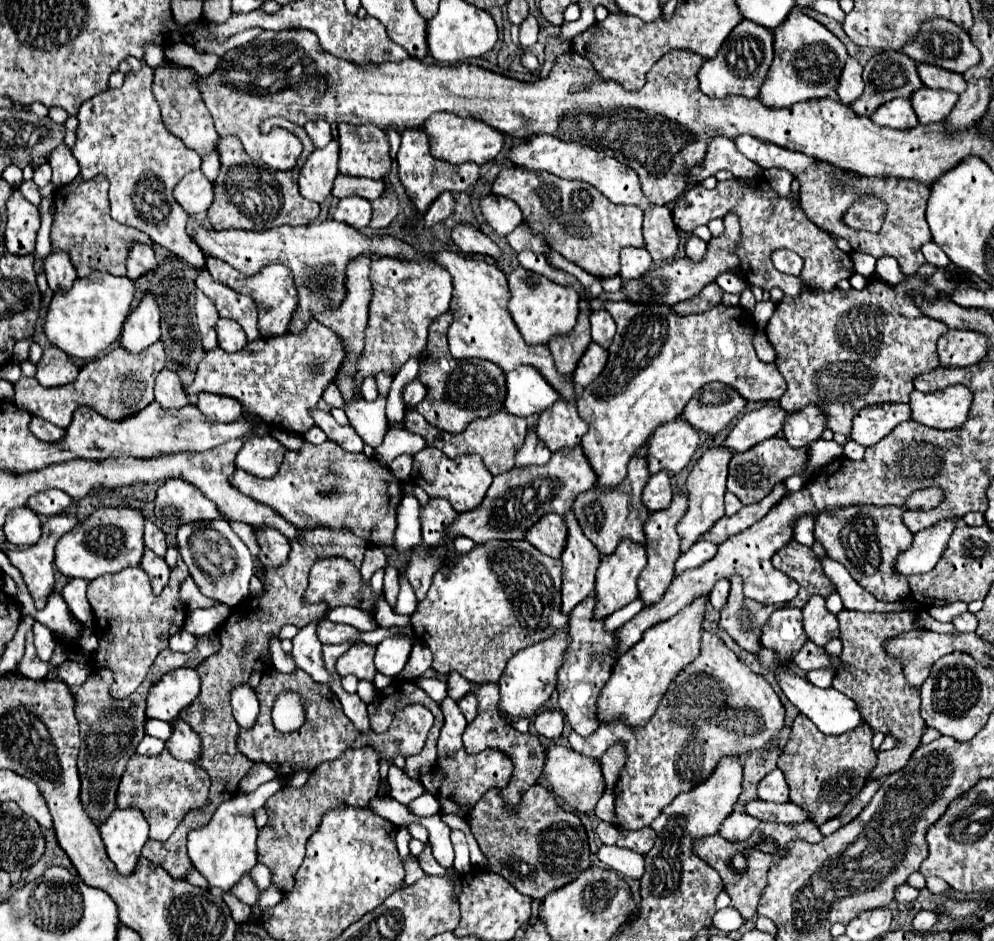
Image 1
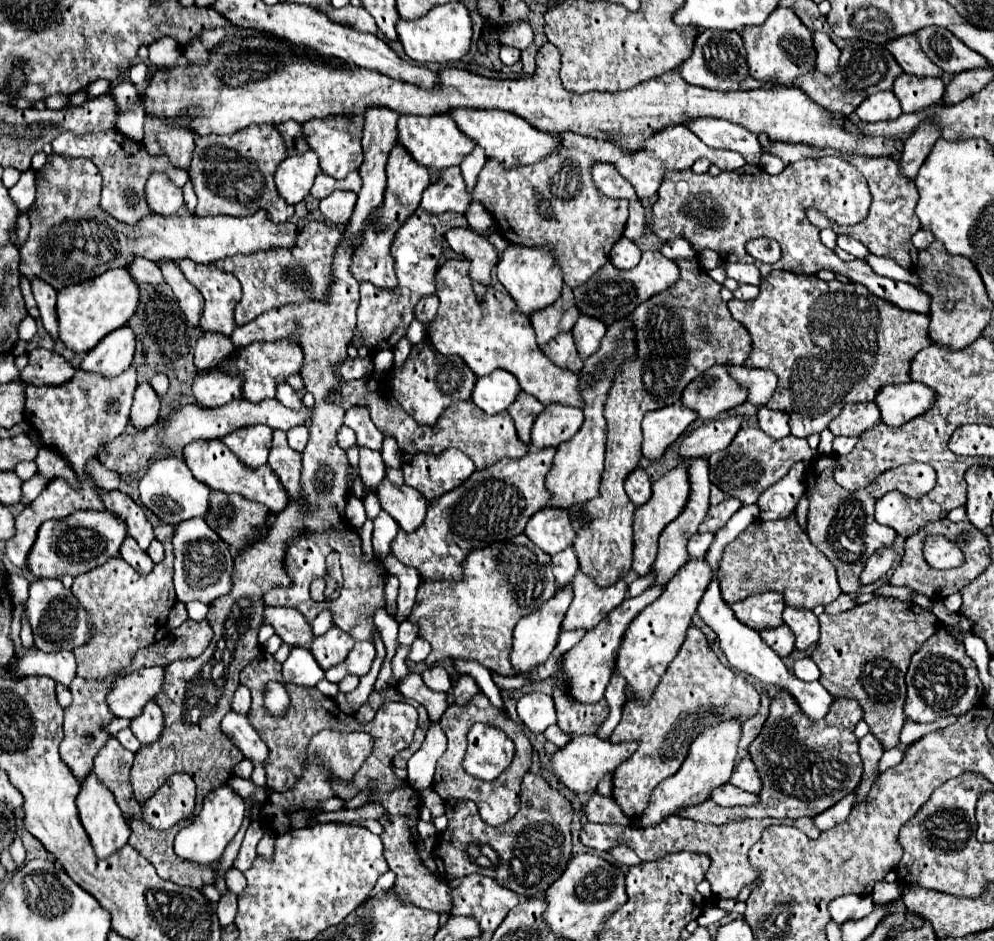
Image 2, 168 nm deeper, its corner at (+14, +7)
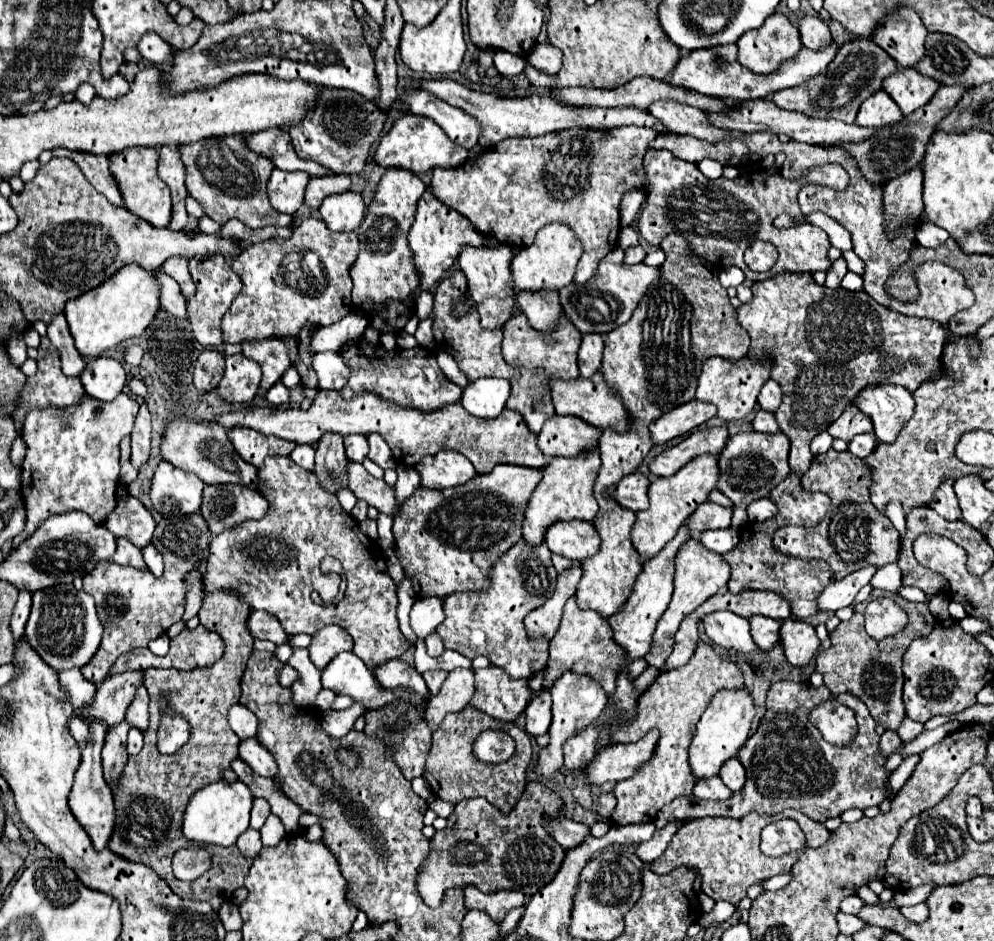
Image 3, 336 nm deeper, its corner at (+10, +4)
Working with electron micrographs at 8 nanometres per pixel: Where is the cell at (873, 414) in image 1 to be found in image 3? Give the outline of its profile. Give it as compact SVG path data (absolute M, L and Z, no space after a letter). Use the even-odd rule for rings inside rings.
M850 404L838 420L834 420L828 428L828 434L832 438L840 438L844 442L850 442L856 434L864 434L864 432L872 432L874 426L870 424L870 418L858 410L858 406Z

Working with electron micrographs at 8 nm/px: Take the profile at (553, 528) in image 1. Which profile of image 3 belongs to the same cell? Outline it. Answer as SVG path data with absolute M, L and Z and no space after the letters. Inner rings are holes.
M560 520L546 530L544 544L554 554L562 554L570 560L584 560L598 552L600 538L592 526L592 522L584 520Z

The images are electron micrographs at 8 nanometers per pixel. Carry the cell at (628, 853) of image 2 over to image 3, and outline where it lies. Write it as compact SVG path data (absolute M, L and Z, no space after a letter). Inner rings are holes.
M670 822L670 824L666 824L662 830L656 830L654 836L652 836L648 842L642 842L642 844L636 846L636 852L634 852L634 854L636 854L642 862L652 862L652 860L660 858L660 856L664 854L664 850L666 850L670 838L676 834L678 826L680 826L680 822L674 822L674 824Z

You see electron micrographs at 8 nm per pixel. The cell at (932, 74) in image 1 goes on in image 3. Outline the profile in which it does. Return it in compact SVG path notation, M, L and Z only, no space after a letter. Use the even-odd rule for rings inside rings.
M910 8L894 12L872 36L872 40L884 48L900 68L912 68L924 58L924 40L928 30L920 22L918 14Z

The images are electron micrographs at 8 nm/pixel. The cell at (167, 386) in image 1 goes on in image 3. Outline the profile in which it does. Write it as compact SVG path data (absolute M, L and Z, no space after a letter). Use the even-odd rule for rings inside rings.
M142 402L134 422L134 430L130 434L132 436L132 464L136 468L142 468L142 464L150 456L150 432L152 432L150 410L148 410L148 404Z

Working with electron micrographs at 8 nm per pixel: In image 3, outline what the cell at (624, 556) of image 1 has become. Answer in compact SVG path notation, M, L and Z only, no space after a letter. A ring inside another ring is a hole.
M572 596L564 606L564 616L562 616L560 628L558 628L556 636L550 640L550 660L546 666L548 666L548 678L544 682L544 688L550 688L564 670L576 670L580 674L588 674L594 680L598 680L604 686L606 696L612 698L616 692L618 672L622 668L626 668L630 672L630 676L636 678L646 668L646 662L644 662L644 658L626 660L626 652L622 652L622 648L618 648L618 644L614 642L614 630L610 628L608 620L594 610L578 608L576 596Z

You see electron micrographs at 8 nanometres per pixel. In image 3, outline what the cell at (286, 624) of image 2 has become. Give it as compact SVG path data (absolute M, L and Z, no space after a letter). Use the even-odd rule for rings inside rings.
M252 610L248 618L248 630L252 636L270 640L274 644L288 644L290 638L288 632L282 632L282 624L278 624L278 620L274 620L274 616L270 616L268 612Z

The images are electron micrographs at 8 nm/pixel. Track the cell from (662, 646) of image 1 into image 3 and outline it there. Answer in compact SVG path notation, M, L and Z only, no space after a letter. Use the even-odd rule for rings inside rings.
M688 540L678 556L676 556L676 578L674 578L674 594L672 594L672 600L668 604L668 610L662 614L662 618L658 620L656 624L656 630L654 630L654 640L652 640L652 648L650 652L644 656L644 660L648 662L648 666L654 666L654 668L662 668L666 658L670 656L672 652L672 644L674 644L674 634L680 626L680 622L690 614L694 612L704 600L708 600L710 596L718 594L720 590L726 590L726 584L728 584L728 578L730 578L730 566L722 560L720 554L714 554L714 552L708 552L706 548L702 548L702 544L698 540Z

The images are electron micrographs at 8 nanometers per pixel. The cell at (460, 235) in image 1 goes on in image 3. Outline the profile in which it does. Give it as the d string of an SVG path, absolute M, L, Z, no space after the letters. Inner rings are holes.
M498 244L498 246L464 246L458 262L462 272L468 278L468 294L476 302L476 310L480 314L484 328L498 328L502 326L510 314L514 312L514 282L510 274L510 260L514 254L510 254L510 246Z

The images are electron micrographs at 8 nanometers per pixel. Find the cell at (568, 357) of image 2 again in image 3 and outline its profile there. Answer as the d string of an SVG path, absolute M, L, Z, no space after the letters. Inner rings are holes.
M522 312L514 314L504 328L504 342L502 342L502 356L508 364L514 364L522 370L522 376L516 380L510 380L512 384L512 396L506 404L506 408L516 410L522 414L526 426L530 432L538 434L542 430L542 424L554 416L554 406L548 386L548 378L568 380L568 378L578 378L578 362L576 362L576 352L580 348L582 334L570 324L566 316L558 322L558 328L552 334L540 334L536 332L526 316ZM542 399L545 406L542 406Z

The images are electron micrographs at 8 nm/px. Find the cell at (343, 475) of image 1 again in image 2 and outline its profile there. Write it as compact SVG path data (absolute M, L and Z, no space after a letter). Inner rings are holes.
M210 439L210 441L192 441L190 445L184 447L182 451L182 459L186 463L186 467L192 471L192 475L206 483L210 489L216 491L226 491L226 493L238 493L250 501L260 501L264 503L270 511L280 513L286 503L288 503L288 495L286 489L282 489L282 483L278 481L276 473L270 469L270 465L262 465L258 469L252 469L248 465L242 465L234 453L230 449L226 449L226 445L218 439Z

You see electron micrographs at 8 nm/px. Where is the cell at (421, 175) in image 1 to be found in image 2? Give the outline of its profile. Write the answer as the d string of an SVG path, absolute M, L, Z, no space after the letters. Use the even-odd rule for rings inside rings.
M396 145L390 153L390 159L386 165L386 177L388 177L388 185L384 191L382 207L372 211L372 217L368 217L368 225L362 231L362 239L354 251L354 261L350 265L350 273L358 283L368 281L380 289L392 289L398 285L396 273L394 273L394 259L390 257L390 245L394 241L394 233L406 223L406 219L420 205L422 191L426 189L426 185L430 185L428 169L414 163L412 157L406 153L406 149L400 149L400 145Z

